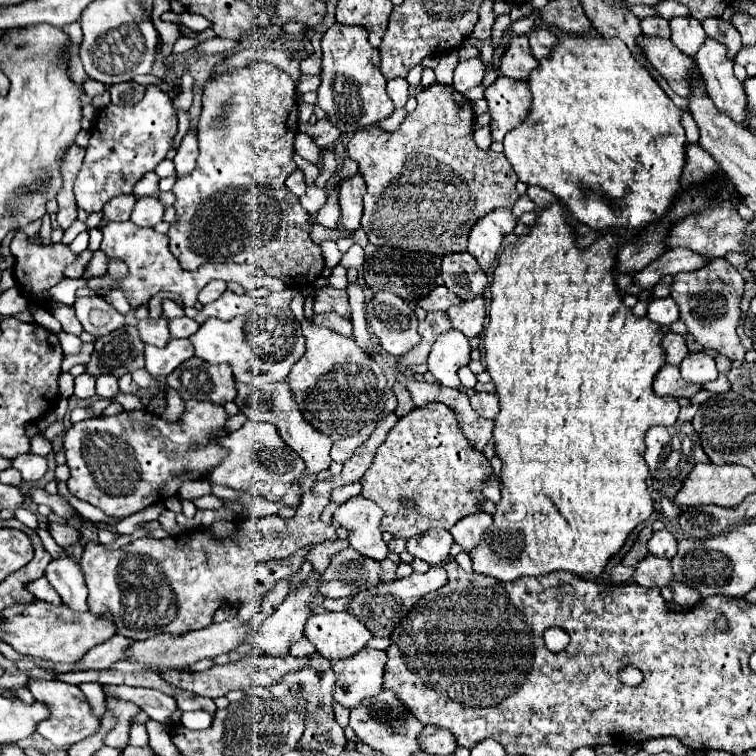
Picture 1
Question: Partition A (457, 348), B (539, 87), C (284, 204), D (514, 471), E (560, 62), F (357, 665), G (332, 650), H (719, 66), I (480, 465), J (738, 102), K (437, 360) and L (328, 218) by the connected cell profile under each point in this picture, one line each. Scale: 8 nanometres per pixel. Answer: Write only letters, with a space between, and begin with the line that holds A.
A K
B E
C
D
F
G
H J
I
L

